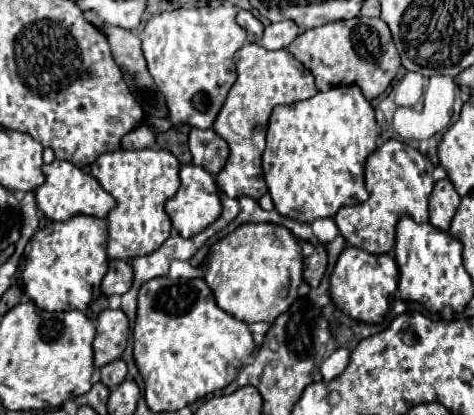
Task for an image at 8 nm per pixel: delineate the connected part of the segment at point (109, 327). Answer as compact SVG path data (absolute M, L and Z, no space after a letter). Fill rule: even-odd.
M108 308L108 310L100 312L96 330L98 330L98 334L94 340L94 364L96 364L96 368L102 368L122 356L122 352L128 344L130 324L122 310Z

